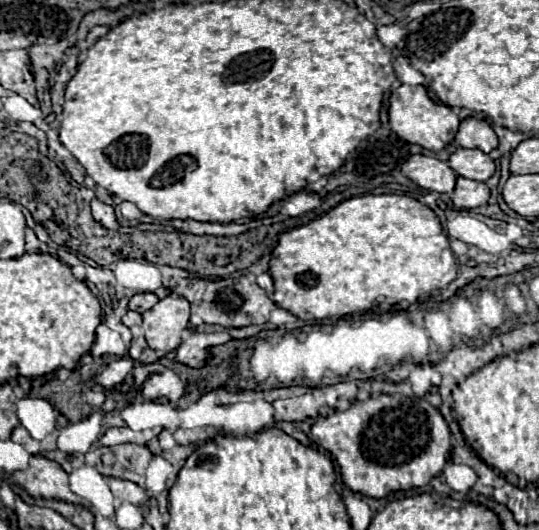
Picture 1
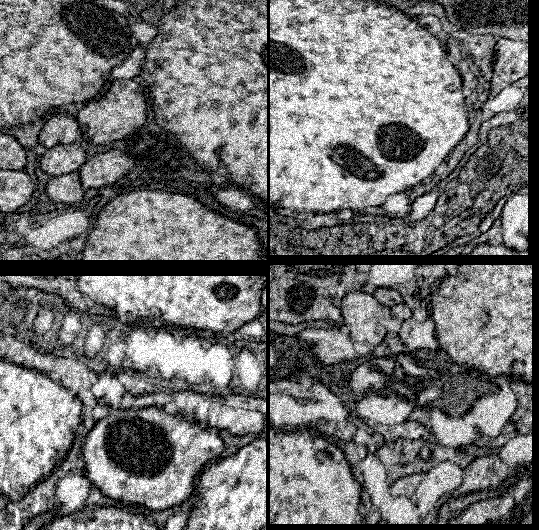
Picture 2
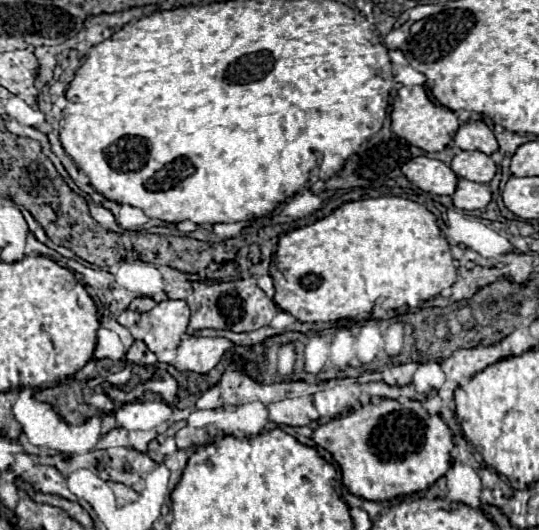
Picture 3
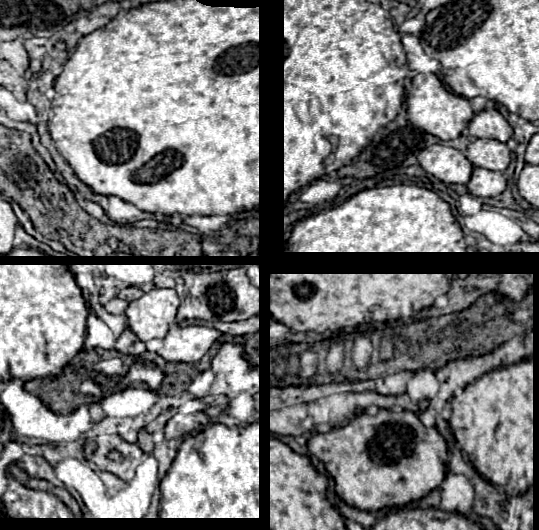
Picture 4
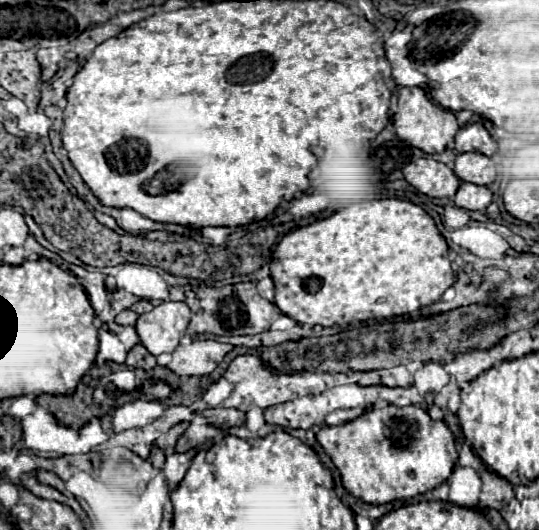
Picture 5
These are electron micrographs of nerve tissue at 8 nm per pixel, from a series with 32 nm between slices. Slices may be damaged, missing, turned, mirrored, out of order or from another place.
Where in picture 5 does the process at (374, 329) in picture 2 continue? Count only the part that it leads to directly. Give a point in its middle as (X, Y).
(161, 330)

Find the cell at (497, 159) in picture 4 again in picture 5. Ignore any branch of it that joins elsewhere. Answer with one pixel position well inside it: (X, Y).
(477, 169)

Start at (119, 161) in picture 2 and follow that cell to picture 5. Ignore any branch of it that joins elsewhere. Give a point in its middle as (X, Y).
(429, 177)

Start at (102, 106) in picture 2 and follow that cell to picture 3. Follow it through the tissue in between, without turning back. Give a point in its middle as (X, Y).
(430, 127)

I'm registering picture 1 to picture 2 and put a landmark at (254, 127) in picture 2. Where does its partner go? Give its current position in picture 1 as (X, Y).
(281, 133)

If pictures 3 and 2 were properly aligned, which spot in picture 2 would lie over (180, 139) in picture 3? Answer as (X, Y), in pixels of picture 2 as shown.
(347, 129)

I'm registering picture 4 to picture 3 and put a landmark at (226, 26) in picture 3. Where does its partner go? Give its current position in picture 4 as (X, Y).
(215, 17)

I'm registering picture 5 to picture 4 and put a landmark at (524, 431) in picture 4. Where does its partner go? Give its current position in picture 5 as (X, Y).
(531, 423)

